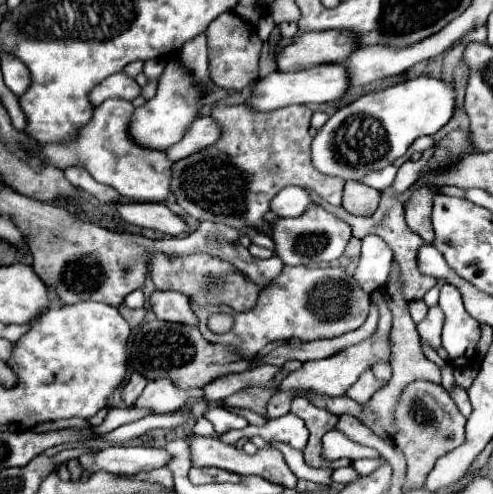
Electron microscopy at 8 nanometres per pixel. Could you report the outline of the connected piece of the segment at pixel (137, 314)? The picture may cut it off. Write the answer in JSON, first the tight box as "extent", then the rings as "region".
{"extent":[119,305,147,329],"region":[[[121,305],[121,307],[119,307],[119,313],[121,313],[121,317],[131,325],[131,329],[135,329],[135,327],[139,327],[139,325],[143,323],[147,311],[145,311],[145,309],[129,309],[129,307]]]}

